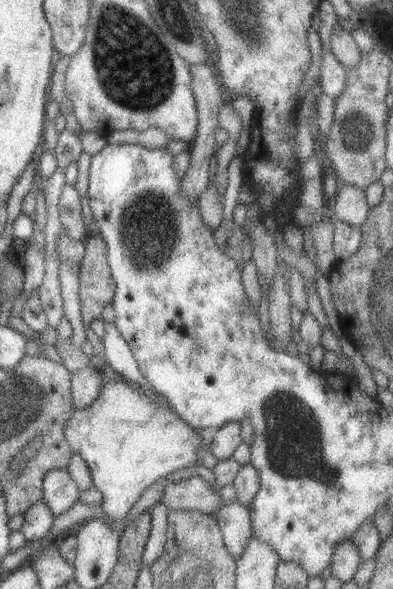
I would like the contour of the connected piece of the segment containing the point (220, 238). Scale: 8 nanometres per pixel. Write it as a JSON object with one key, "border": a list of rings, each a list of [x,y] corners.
{"border":[[[221,221],[213,230],[214,243],[230,258],[246,261],[251,256],[251,245],[242,227],[237,227],[232,221]]]}

